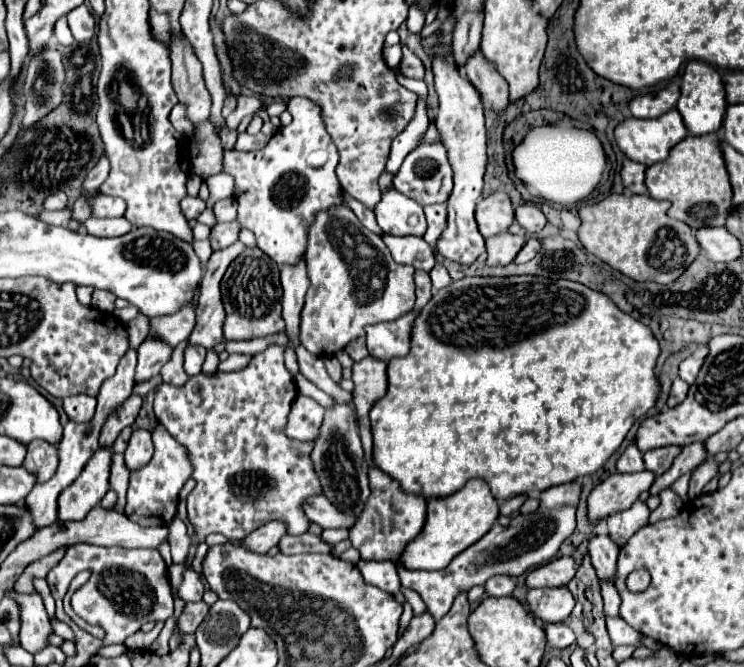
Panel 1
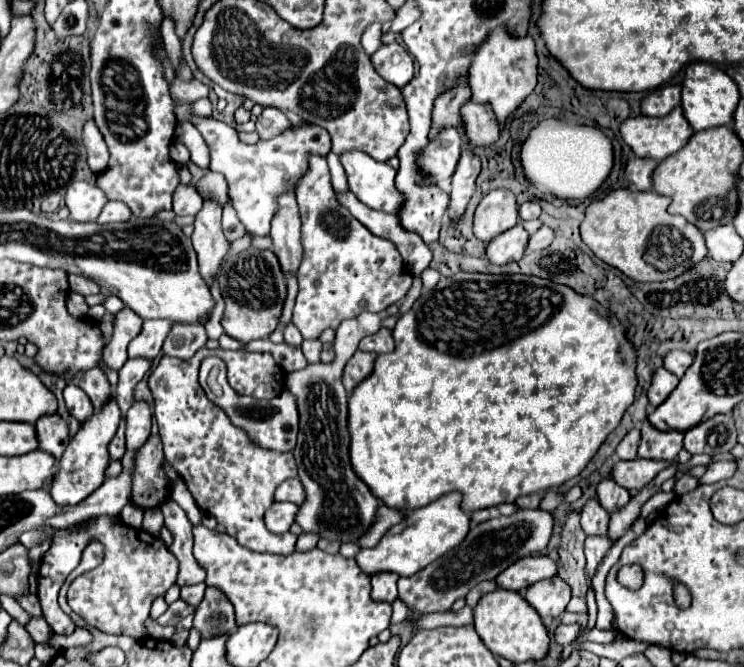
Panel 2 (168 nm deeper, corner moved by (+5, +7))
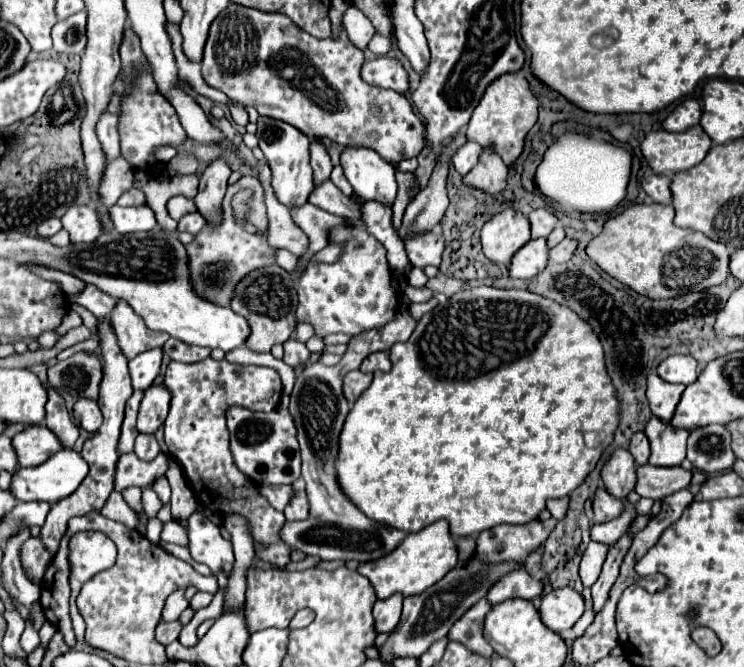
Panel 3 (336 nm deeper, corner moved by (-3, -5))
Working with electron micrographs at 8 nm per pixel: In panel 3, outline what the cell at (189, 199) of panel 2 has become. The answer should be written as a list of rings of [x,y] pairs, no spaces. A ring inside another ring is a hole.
[[[199,212],[185,214],[185,216],[179,220],[179,232],[191,232],[191,234],[197,234],[203,226],[205,226],[205,218],[203,218]]]

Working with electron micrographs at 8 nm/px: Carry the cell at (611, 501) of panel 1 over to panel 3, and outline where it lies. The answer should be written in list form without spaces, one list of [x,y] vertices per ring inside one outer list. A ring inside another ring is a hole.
[[[651,464],[637,468],[637,488],[635,492],[643,498],[661,500],[677,490],[687,488],[691,482],[691,472],[677,468],[657,468]]]

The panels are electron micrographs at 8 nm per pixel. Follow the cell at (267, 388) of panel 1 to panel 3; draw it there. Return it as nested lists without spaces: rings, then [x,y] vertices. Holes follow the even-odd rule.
[[[213,358],[195,362],[195,364],[171,362],[165,372],[165,386],[171,394],[171,410],[165,420],[165,444],[167,444],[169,454],[183,466],[187,482],[193,488],[199,504],[203,508],[209,508],[217,516],[223,516],[223,514],[243,516],[249,522],[249,534],[253,538],[255,558],[267,564],[273,564],[277,568],[285,568],[291,562],[291,546],[281,540],[281,528],[285,524],[285,516],[283,512],[277,512],[275,508],[271,508],[267,498],[259,492],[259,486],[235,466],[233,454],[229,450],[229,430],[225,424],[227,404],[239,404],[239,406],[253,408],[253,410],[277,408],[281,400],[281,380],[279,380],[277,370],[265,368],[265,366],[241,366],[241,364],[231,364],[227,360],[217,362]]]

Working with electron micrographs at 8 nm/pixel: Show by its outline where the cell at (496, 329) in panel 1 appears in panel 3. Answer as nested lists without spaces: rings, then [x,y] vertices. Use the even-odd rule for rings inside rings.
[[[477,286],[477,288],[471,288],[471,290],[463,290],[463,292],[457,292],[453,294],[451,298],[445,298],[439,302],[437,308],[433,308],[431,312],[427,312],[415,332],[411,334],[411,338],[407,342],[399,342],[399,344],[393,344],[393,348],[389,350],[391,354],[391,362],[393,362],[393,368],[389,372],[375,372],[373,376],[373,382],[371,386],[355,400],[347,420],[345,420],[345,426],[343,426],[343,432],[341,432],[341,438],[339,438],[339,460],[337,460],[337,472],[339,472],[339,484],[343,484],[343,492],[347,492],[347,496],[361,508],[361,512],[365,512],[369,518],[377,520],[377,522],[383,522],[387,526],[393,526],[397,530],[403,530],[403,532],[419,532],[423,530],[425,526],[441,520],[441,518],[447,518],[449,520],[449,526],[451,526],[451,534],[455,536],[475,536],[487,528],[493,528],[497,524],[527,524],[531,520],[535,520],[543,510],[545,510],[545,502],[549,498],[565,498],[569,496],[575,488],[579,488],[585,478],[591,474],[591,470],[597,466],[603,450],[613,442],[613,436],[615,436],[615,430],[619,426],[619,418],[621,418],[621,406],[619,406],[619,398],[617,398],[617,390],[611,382],[611,378],[607,376],[607,366],[605,366],[605,354],[603,354],[603,346],[601,346],[601,340],[599,336],[593,332],[591,324],[587,320],[583,320],[579,314],[575,314],[571,308],[563,306],[563,304],[557,304],[555,300],[549,300],[549,298],[543,298],[539,294],[533,294],[529,290],[499,290],[499,288],[489,288],[489,286]]]

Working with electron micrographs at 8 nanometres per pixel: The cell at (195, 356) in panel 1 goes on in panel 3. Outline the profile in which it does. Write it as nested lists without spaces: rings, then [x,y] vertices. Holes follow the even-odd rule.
[[[171,338],[165,342],[163,350],[165,350],[167,356],[171,356],[171,360],[187,362],[187,364],[201,362],[201,360],[205,360],[211,354],[209,348],[195,348],[191,344],[183,344],[181,340],[171,340]]]

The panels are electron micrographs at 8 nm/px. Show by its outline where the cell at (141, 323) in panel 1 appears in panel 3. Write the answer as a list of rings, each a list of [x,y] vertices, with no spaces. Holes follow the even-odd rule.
[[[91,337],[88,340],[85,340],[84,342],[81,343],[77,343],[65,350],[63,350],[63,352],[60,352],[56,359],[59,360],[65,360],[68,357],[70,357],[71,355],[79,352],[79,351],[91,351],[93,352],[94,350],[97,350],[99,348],[99,344],[100,344],[100,340],[98,337]]]

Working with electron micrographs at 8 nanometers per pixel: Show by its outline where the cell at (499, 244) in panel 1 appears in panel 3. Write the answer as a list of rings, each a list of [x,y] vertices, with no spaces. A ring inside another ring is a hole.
[[[543,238],[529,240],[509,264],[509,276],[511,278],[533,278],[547,266],[547,242]]]

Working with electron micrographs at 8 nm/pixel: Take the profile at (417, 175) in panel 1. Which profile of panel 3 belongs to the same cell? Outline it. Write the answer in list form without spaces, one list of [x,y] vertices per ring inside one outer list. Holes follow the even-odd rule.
[[[467,142],[463,144],[463,148],[453,156],[453,166],[455,170],[465,176],[479,160],[479,154],[481,154],[481,146],[475,144],[475,142]]]

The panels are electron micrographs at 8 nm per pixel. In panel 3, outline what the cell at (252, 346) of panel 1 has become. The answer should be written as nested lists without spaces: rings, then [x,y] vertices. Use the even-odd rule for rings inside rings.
[[[305,204],[305,208],[299,208],[295,210],[293,214],[293,220],[295,224],[307,234],[309,238],[309,248],[303,256],[299,256],[299,266],[297,270],[293,272],[295,278],[299,280],[301,274],[305,272],[309,260],[327,246],[327,228],[333,228],[335,224],[341,224],[343,220],[339,220],[337,216],[321,210],[321,208],[315,208],[313,204]]]

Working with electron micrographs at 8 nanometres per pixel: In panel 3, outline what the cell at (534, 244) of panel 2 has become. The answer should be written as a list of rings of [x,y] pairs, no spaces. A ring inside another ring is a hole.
[[[565,238],[565,240],[559,242],[555,248],[549,250],[549,260],[551,260],[551,262],[567,262],[567,260],[573,256],[573,250],[575,250],[575,248],[577,248],[577,242]]]

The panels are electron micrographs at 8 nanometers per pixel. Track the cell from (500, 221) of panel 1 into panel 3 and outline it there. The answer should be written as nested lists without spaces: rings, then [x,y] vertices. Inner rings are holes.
[[[507,208],[493,218],[489,218],[481,230],[481,244],[483,244],[483,254],[493,260],[493,262],[503,262],[509,264],[513,254],[531,238],[529,234],[529,220],[515,208]]]

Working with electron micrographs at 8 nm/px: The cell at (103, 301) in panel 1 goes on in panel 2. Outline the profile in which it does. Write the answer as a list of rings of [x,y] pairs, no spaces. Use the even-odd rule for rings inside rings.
[[[69,274],[69,288],[81,296],[89,296],[89,294],[99,294],[99,286],[93,282],[93,280],[87,280],[83,276],[75,276],[75,274]]]

